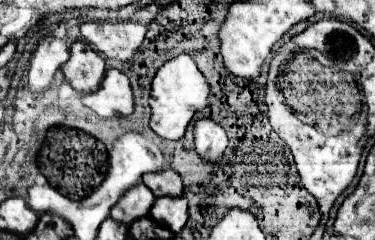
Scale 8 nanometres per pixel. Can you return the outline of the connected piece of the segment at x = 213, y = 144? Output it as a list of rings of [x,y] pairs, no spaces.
[[[199,120],[195,124],[195,152],[205,162],[221,160],[227,144],[229,144],[229,138],[227,138],[225,130],[217,122]]]

